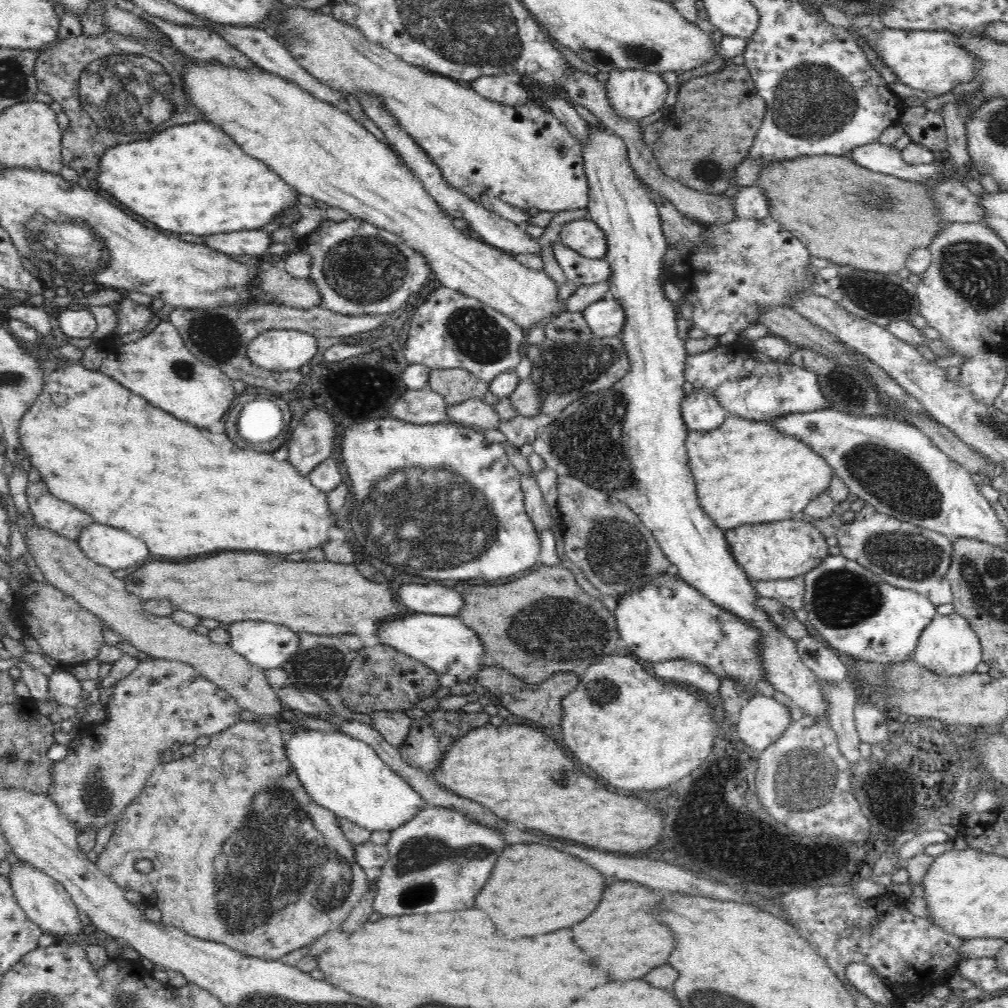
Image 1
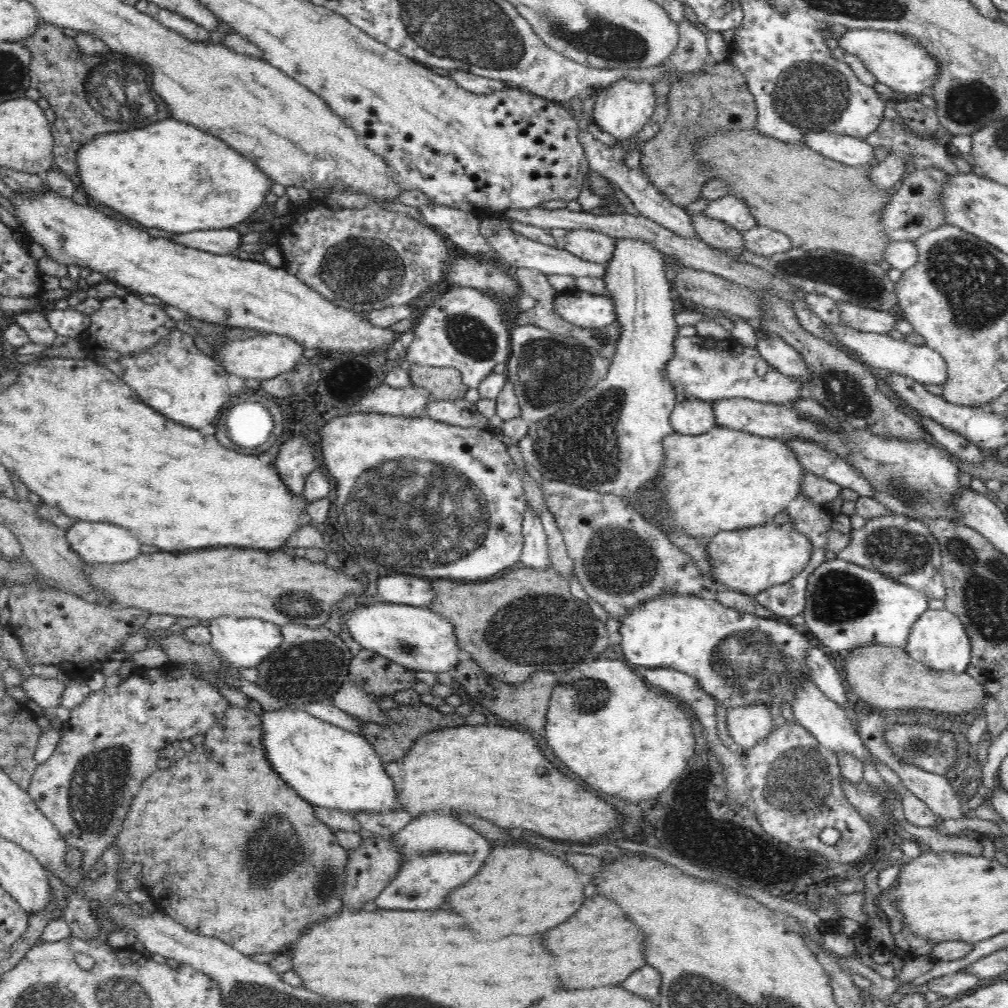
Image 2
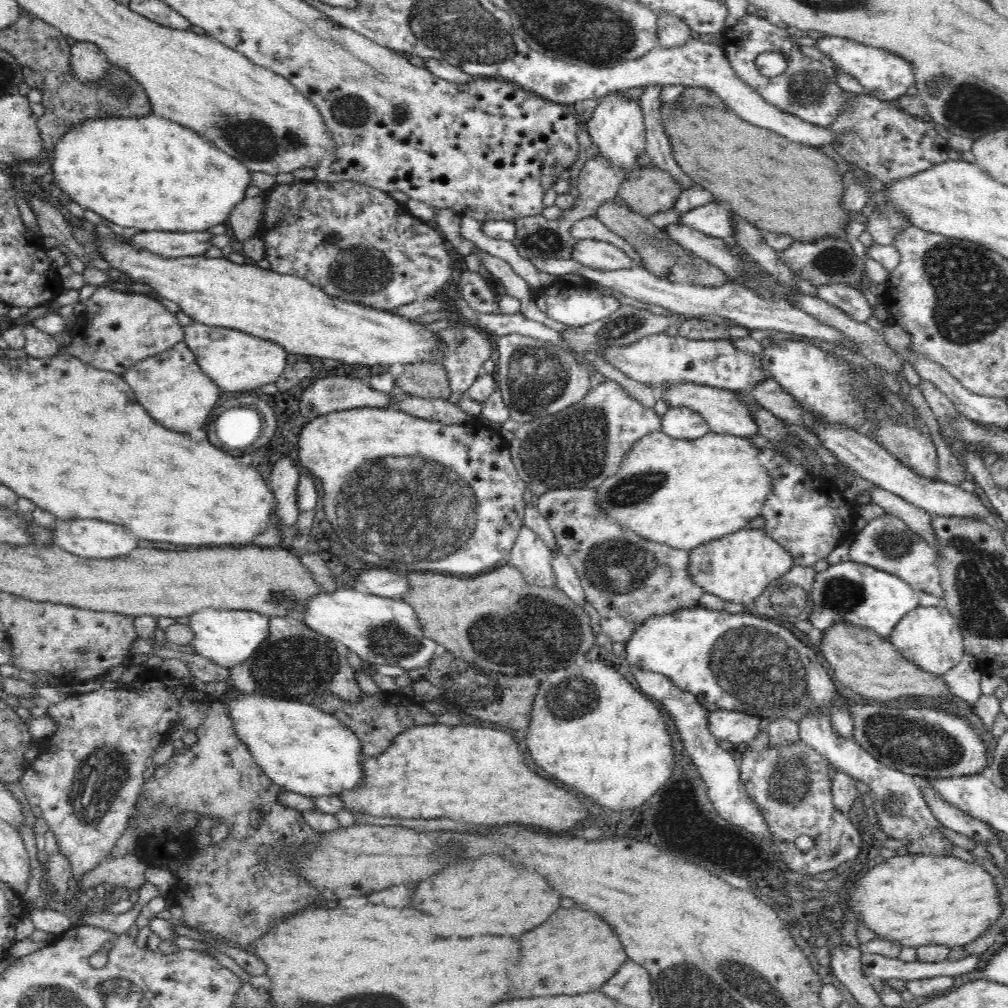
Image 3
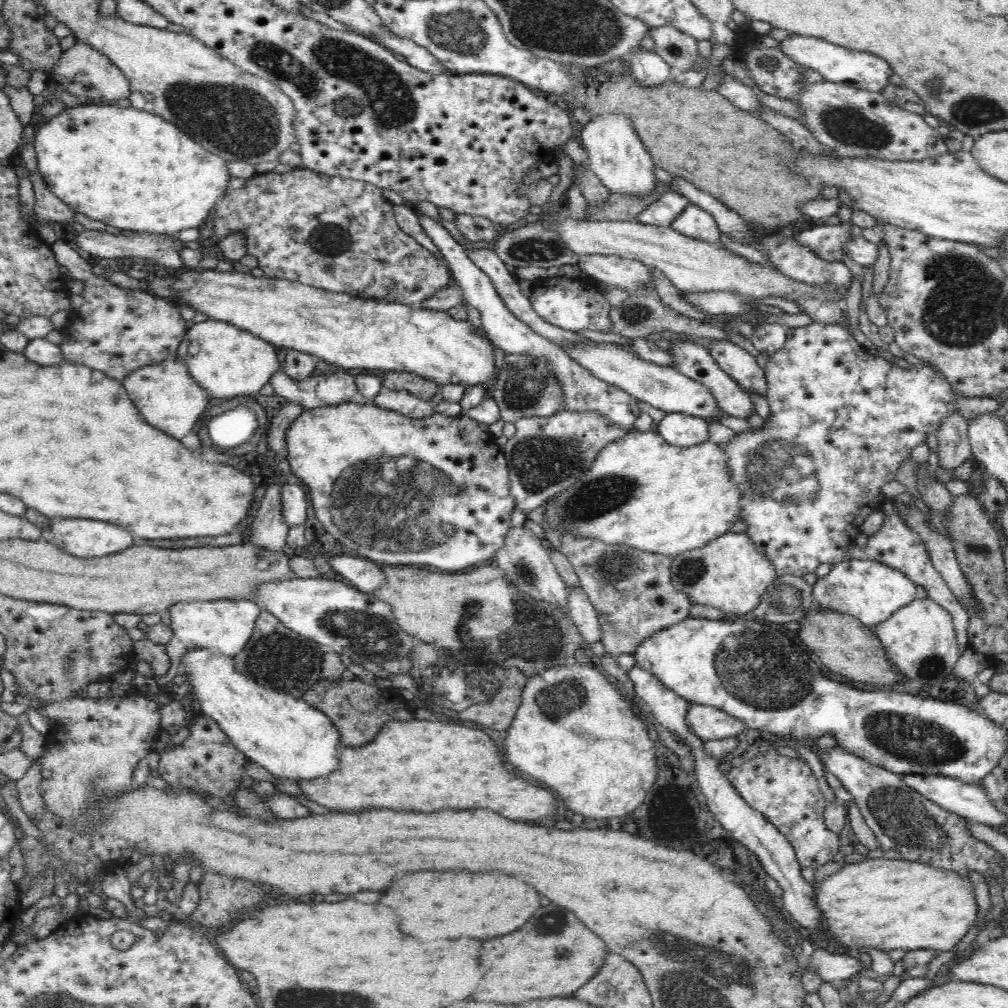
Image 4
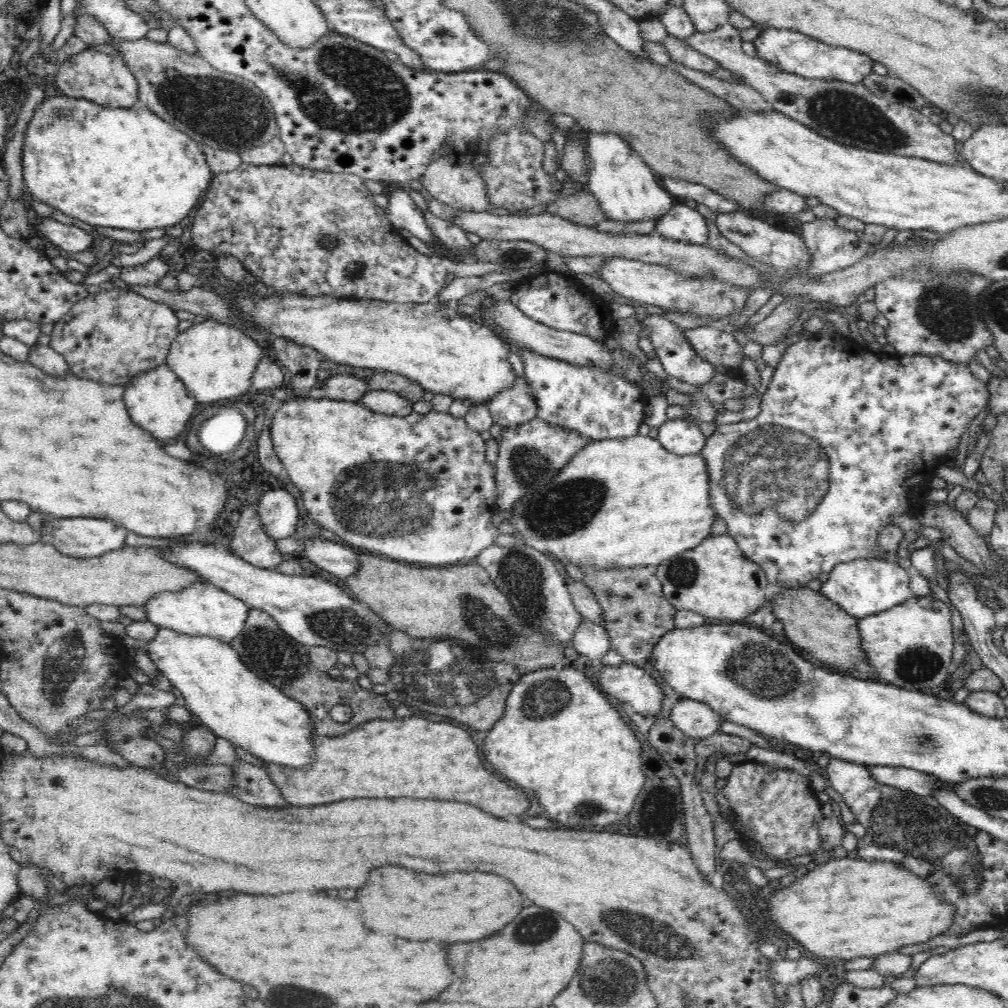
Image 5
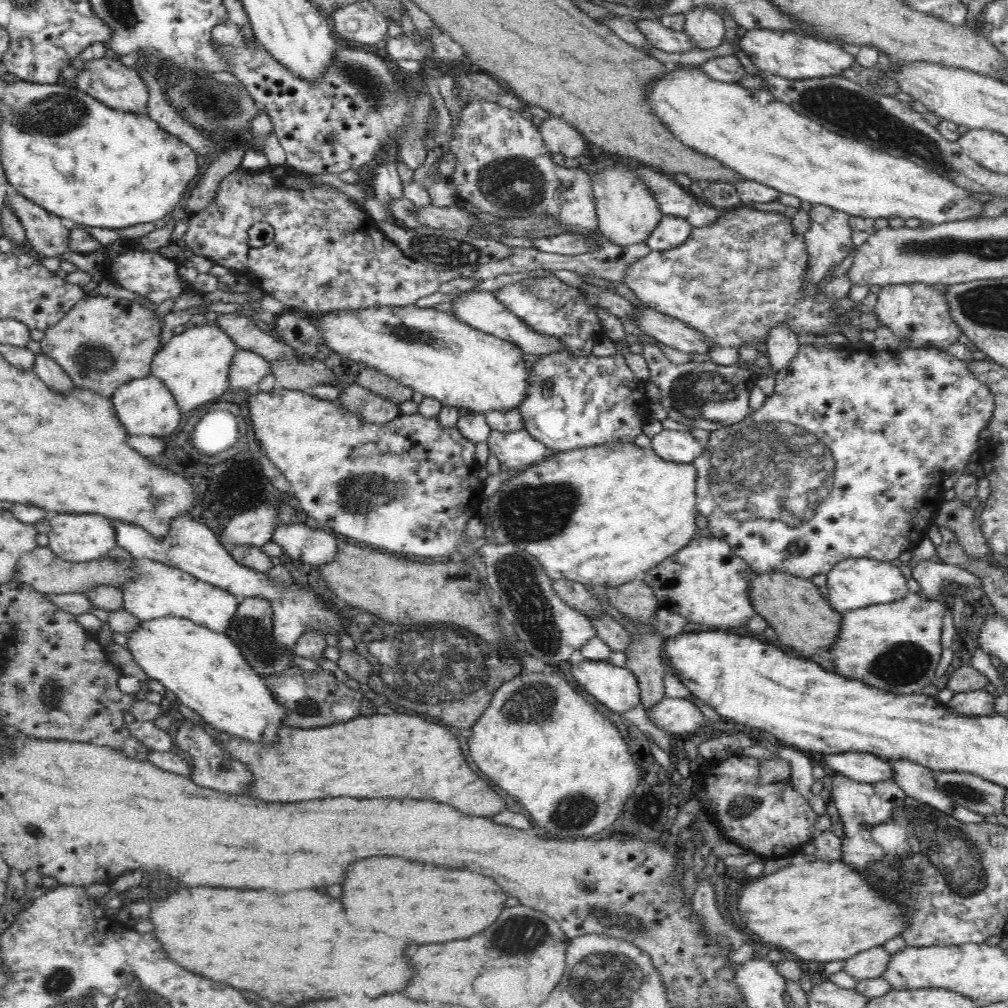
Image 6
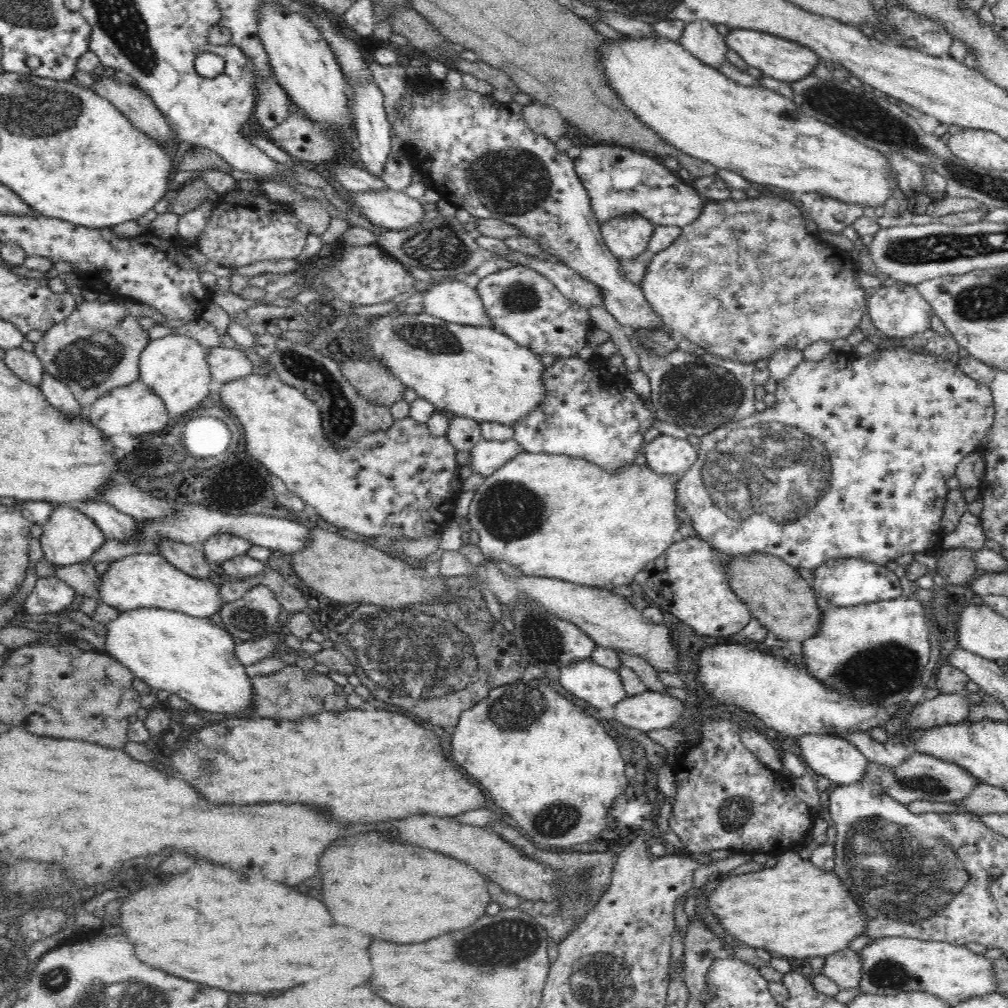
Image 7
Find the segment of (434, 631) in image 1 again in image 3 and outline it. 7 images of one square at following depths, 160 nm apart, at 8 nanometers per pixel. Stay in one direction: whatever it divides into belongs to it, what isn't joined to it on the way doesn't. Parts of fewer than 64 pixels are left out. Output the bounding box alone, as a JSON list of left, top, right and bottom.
[301,588,446,669]

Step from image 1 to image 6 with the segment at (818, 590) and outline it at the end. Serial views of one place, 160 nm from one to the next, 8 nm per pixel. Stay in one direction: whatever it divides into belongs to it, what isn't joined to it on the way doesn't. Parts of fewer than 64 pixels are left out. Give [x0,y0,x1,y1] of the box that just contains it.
[827,557,909,612]

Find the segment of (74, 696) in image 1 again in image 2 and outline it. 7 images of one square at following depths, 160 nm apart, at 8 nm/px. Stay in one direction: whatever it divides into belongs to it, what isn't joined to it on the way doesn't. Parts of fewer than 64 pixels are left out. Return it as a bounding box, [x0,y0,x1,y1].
[23,675,68,708]

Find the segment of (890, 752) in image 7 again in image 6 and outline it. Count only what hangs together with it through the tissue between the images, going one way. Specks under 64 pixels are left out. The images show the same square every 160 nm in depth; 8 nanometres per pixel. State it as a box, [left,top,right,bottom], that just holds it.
[888,759,984,824]

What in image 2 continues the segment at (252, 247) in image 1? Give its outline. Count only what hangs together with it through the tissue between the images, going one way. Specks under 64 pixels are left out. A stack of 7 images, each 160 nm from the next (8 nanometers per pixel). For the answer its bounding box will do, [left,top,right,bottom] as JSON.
[169,229,242,254]

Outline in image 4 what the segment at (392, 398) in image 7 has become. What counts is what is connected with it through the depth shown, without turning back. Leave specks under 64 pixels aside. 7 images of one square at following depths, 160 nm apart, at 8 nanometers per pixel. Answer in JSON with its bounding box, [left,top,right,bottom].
[381,371,441,401]

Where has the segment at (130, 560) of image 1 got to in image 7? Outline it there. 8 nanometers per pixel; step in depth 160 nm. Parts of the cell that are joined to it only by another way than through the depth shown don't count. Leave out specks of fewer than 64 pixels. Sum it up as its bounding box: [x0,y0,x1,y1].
[39,506,106,566]

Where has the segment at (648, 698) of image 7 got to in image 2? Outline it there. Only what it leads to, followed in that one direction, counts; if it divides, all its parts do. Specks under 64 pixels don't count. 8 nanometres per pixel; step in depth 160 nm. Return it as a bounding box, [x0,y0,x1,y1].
[726,704,774,750]

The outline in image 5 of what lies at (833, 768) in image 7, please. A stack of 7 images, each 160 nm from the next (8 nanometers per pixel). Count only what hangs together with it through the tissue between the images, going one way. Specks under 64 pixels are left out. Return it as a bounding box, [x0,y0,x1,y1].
[867,765,935,797]

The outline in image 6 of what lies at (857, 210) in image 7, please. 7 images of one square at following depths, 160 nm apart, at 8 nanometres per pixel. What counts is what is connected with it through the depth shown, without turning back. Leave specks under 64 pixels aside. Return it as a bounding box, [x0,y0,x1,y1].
[804,204,856,287]

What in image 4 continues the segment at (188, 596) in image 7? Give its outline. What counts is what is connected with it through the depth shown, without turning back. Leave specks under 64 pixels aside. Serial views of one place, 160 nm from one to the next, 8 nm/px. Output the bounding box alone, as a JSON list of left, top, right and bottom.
[152,599,262,689]

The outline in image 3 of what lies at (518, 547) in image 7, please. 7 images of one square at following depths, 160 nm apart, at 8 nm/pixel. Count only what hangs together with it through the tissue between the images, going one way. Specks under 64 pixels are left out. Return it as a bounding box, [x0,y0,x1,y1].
[595,431,774,551]

